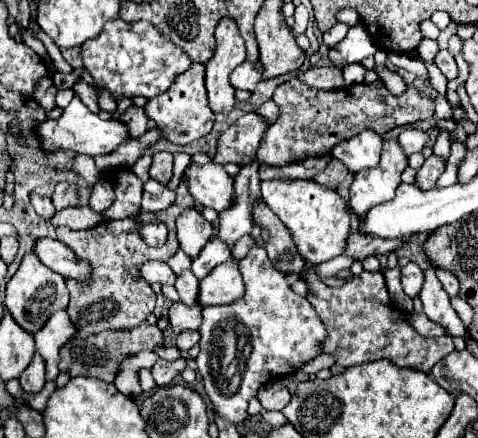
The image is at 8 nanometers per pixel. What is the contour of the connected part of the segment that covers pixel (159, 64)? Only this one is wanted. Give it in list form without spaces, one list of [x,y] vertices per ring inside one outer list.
[[[120,17],[110,19],[100,35],[84,41],[80,47],[80,57],[84,69],[88,69],[94,79],[94,87],[106,89],[114,101],[120,97],[152,99],[160,93],[166,93],[174,79],[182,75],[192,63],[190,57],[180,47],[164,39],[152,23],[128,23]]]

